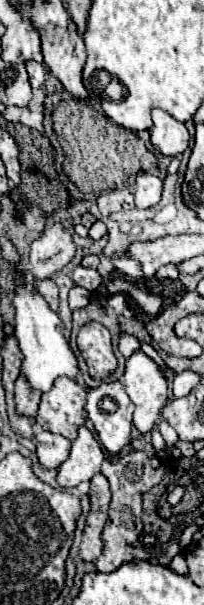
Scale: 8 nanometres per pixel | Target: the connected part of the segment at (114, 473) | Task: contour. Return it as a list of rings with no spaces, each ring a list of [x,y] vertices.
[[[130,451],[126,455],[120,455],[116,459],[104,459],[100,473],[108,479],[112,499],[108,509],[108,519],[104,523],[102,539],[104,539],[104,551],[96,559],[96,569],[102,573],[116,571],[122,563],[134,561],[134,559],[150,559],[152,551],[146,545],[140,545],[140,539],[144,535],[142,531],[142,495],[152,489],[152,485],[158,485],[164,475],[164,463],[160,459],[148,457],[144,451]]]

